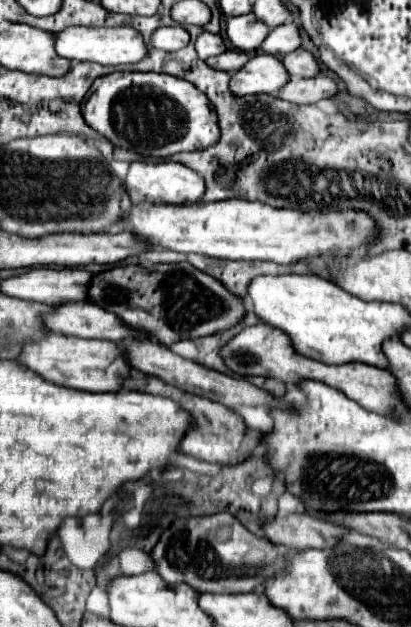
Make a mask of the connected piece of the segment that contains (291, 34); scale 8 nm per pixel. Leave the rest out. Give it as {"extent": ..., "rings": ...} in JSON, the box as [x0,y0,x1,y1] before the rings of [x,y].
{"extent":[261,22,301,56],"rings":[[[287,22],[283,26],[277,26],[269,32],[265,42],[261,44],[261,50],[273,56],[285,56],[301,46],[301,34],[299,26],[295,22]]]}

